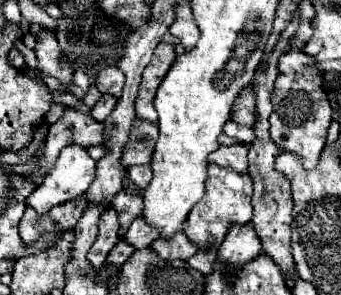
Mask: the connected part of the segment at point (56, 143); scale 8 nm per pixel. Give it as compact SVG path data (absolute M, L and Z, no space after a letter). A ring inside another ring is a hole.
M69 108L55 124L51 124L49 134L47 134L45 144L43 144L43 154L37 158L39 166L23 178L33 182L35 186L41 186L43 178L55 166L55 160L65 146L79 144L79 146L87 148L87 146L97 146L103 140L105 140L103 122L97 122L89 114L83 114L79 110Z

